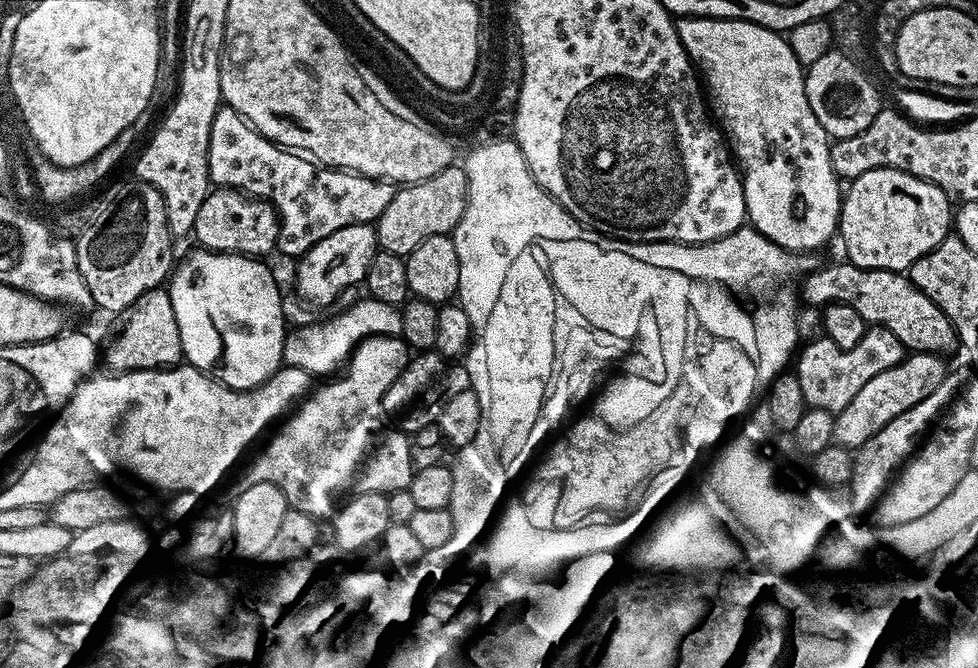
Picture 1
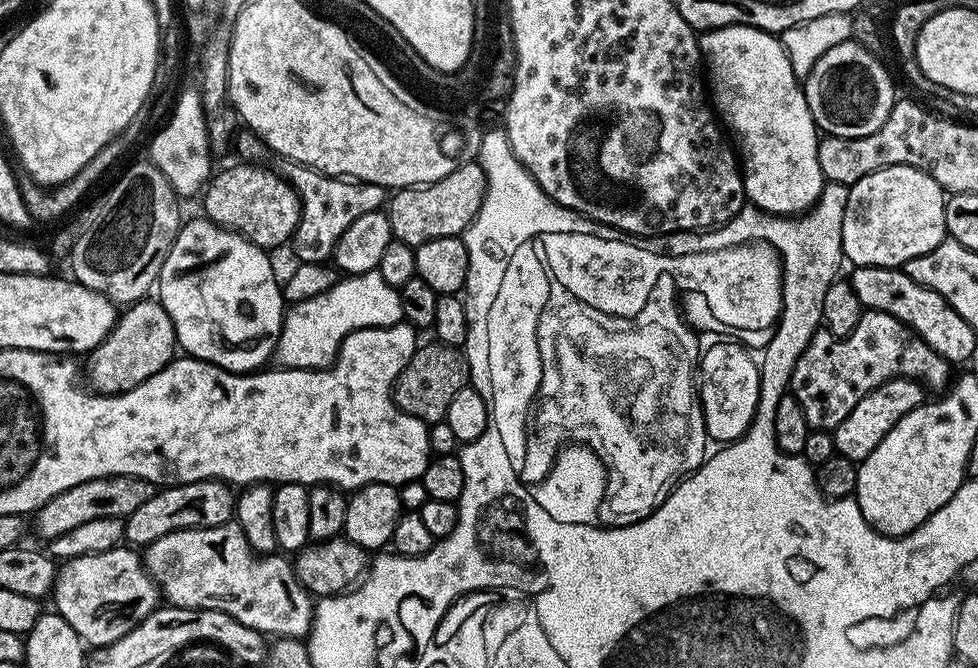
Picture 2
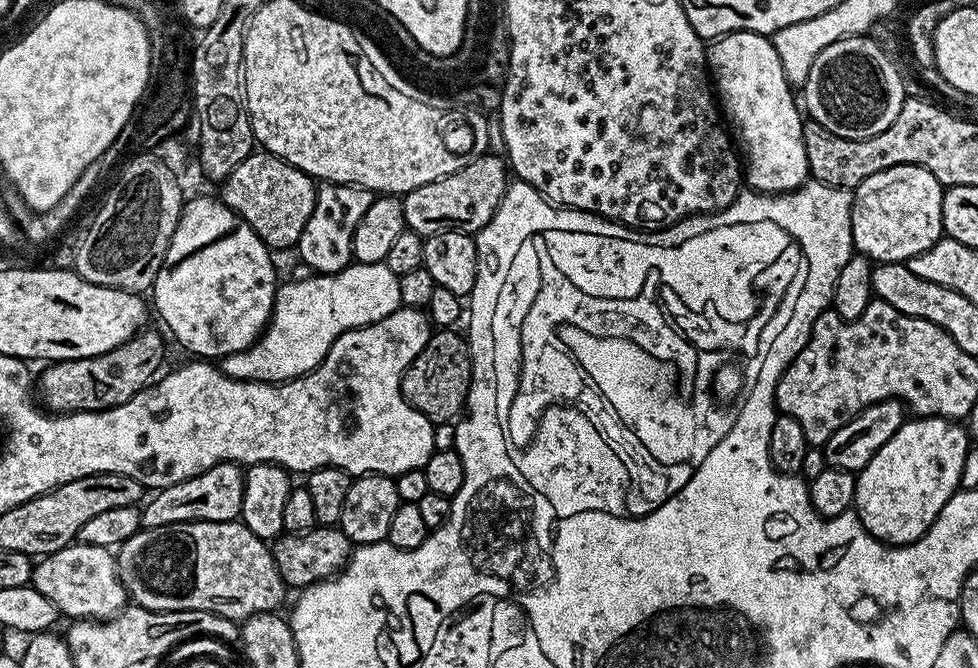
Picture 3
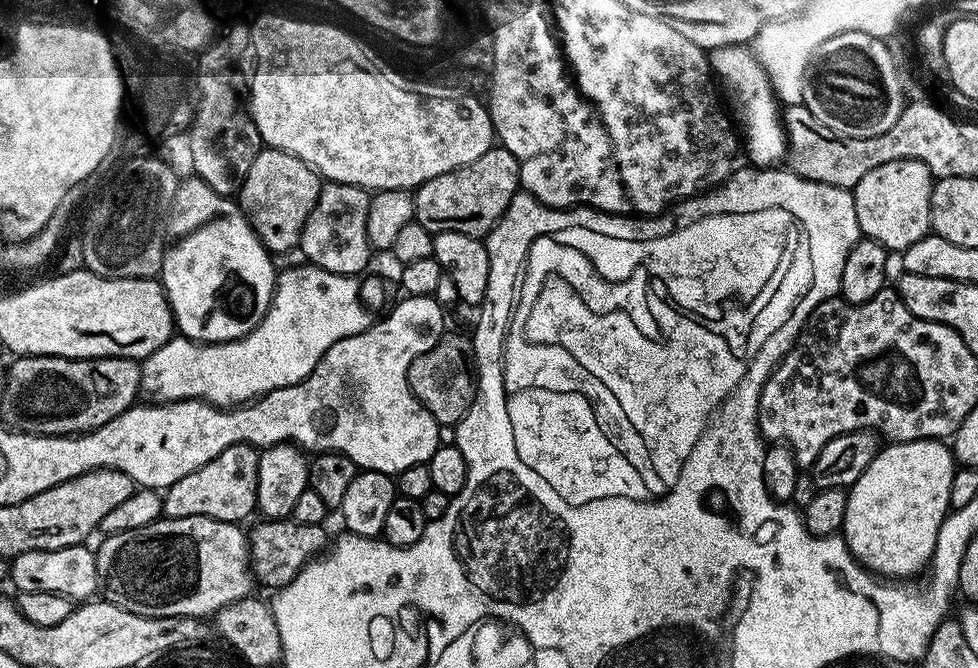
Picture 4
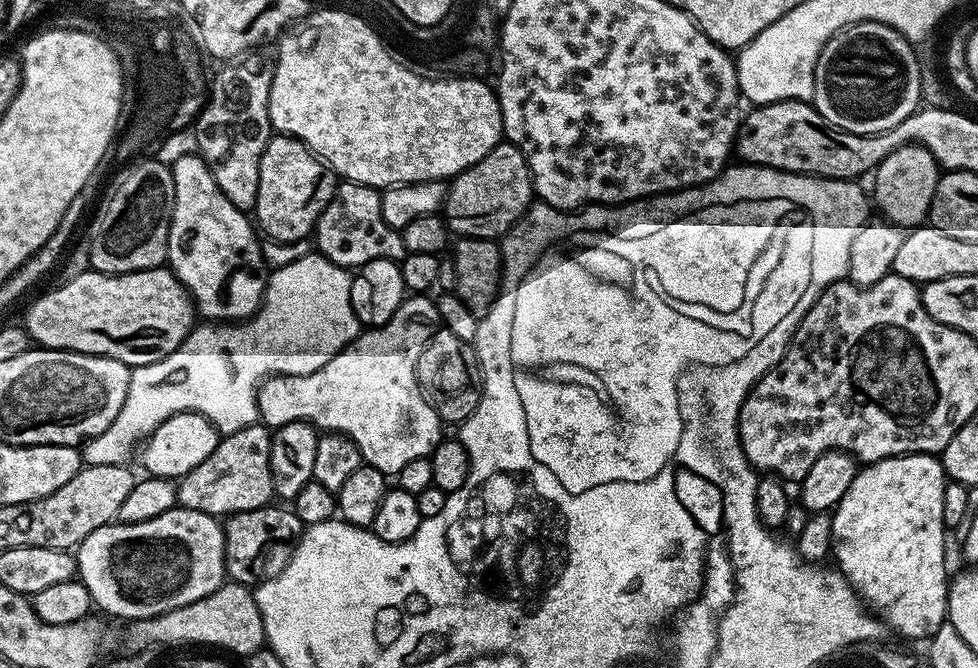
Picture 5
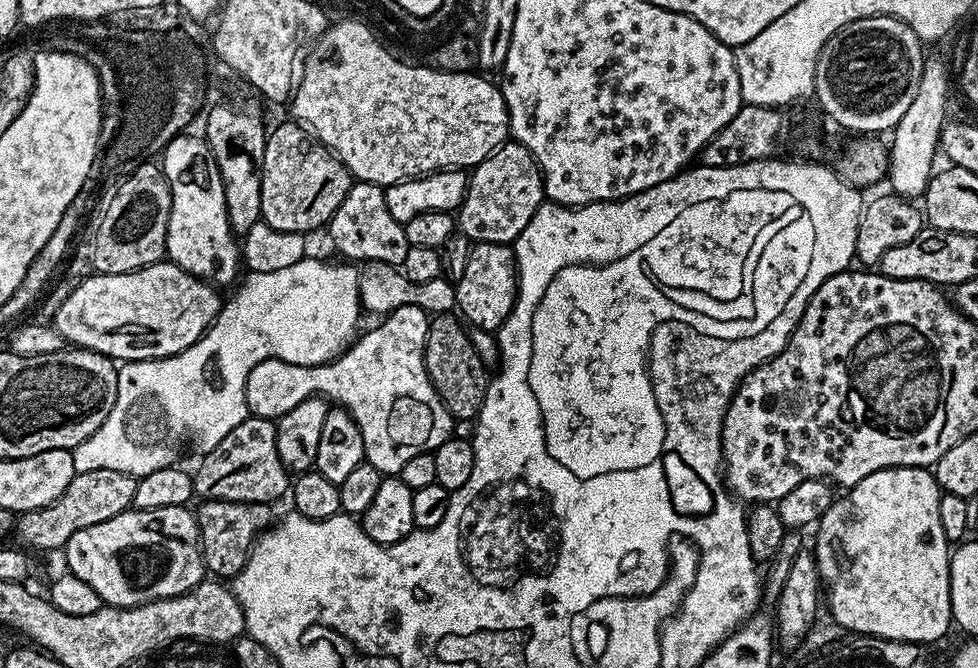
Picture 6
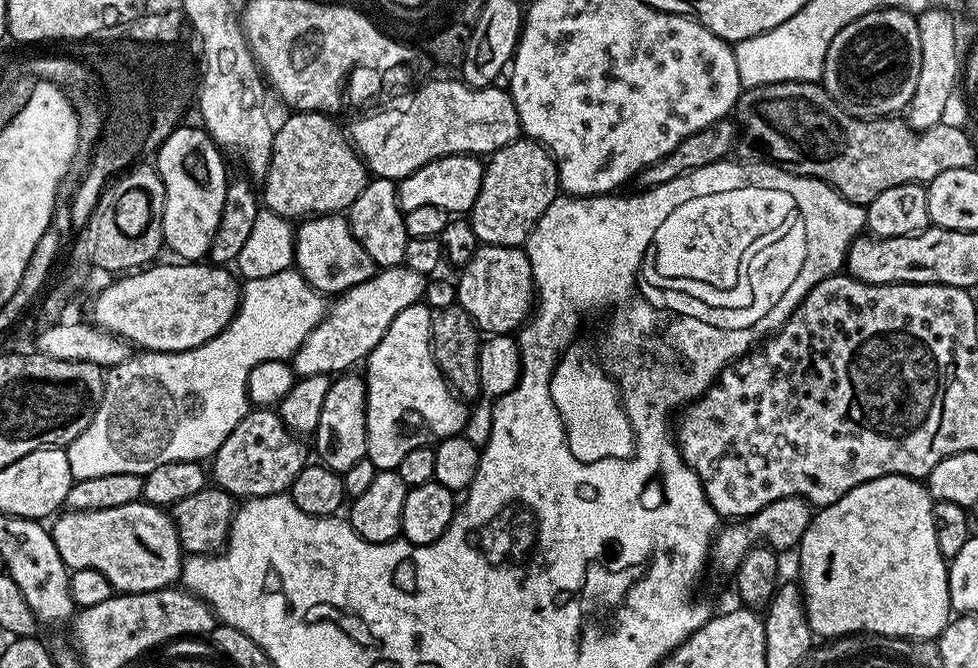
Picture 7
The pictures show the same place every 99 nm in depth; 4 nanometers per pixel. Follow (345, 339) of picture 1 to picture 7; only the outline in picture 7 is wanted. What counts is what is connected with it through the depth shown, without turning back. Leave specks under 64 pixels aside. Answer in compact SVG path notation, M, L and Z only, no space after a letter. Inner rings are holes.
M261 207L256 218L254 218L253 229L246 238L242 251L235 260L235 267L238 267L237 273L252 280L247 285L243 285L240 294L240 306L236 309L236 317L228 323L226 330L222 330L214 338L210 338L202 346L191 348L185 352L146 352L141 351L139 354L131 355L130 359L122 362L120 365L109 367L104 372L104 393L102 394L102 402L98 406L98 410L94 414L94 418L90 422L90 426L86 426L86 430L82 430L82 434L78 434L78 438L74 438L74 442L69 444L66 451L68 453L68 461L70 462L70 474L73 481L85 480L86 478L102 478L102 474L134 474L135 476L145 477L150 470L158 470L158 466L166 466L166 462L178 462L179 460L190 460L193 458L211 458L216 455L216 451L222 446L222 442L230 434L230 430L234 430L234 426L238 426L238 422L242 422L242 418L250 410L250 392L248 396L248 388L250 389L250 370L254 370L254 366L258 366L264 360L282 360L287 361L302 346L302 342L308 337L310 332L318 326L321 318L326 311L325 297L316 289L310 287L308 283L302 279L299 272L290 270L295 261L295 239L294 228L285 216L274 214L269 208Z

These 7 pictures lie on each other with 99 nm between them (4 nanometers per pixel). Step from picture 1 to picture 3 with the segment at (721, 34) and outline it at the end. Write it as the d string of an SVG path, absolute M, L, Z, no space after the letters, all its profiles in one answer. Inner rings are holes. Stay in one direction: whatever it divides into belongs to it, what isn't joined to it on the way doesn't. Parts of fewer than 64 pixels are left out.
M729 32L707 45L706 68L714 81L715 95L722 101L727 119L728 116L732 119L730 128L742 153L742 172L747 187L769 194L783 194L799 188L810 176L804 145L804 120L797 97L796 100L792 97L793 85L789 84L782 70L782 62L778 62L778 50L774 50L771 39L759 32Z

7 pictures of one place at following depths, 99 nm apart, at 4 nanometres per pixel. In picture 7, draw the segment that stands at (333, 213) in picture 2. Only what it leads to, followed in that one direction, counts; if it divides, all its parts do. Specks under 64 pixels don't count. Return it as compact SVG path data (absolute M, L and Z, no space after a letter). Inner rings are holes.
M381 176L369 179L362 194L358 194L358 198L354 198L354 202L346 209L346 219L354 238L358 238L358 246L362 246L366 254L370 254L377 269L403 265L409 238L404 213L400 206L397 181Z

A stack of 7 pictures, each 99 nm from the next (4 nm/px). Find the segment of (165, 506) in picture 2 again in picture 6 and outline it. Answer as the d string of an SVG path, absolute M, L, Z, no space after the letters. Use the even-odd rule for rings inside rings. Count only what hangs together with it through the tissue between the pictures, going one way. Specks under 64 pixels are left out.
M255 414L243 420L214 450L203 453L200 469L194 472L194 492L200 500L233 500L251 504L272 504L290 492L290 474L278 458L276 425Z

